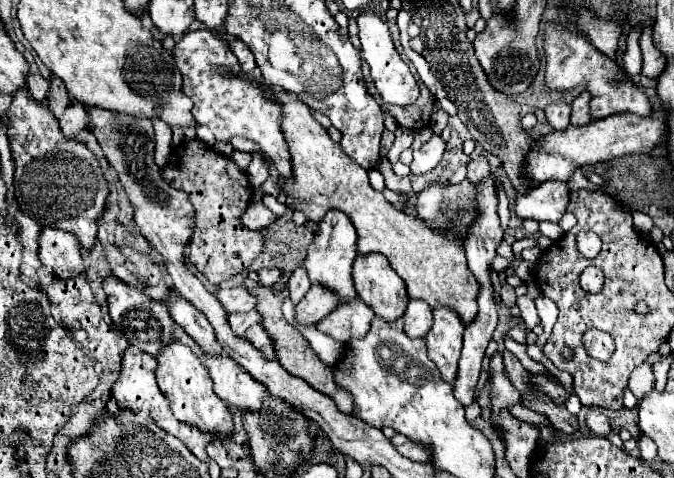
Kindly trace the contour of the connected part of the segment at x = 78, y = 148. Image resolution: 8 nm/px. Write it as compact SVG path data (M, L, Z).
M23 90L15 94L7 118L15 160L15 200L21 212L33 216L41 226L55 224L59 230L75 234L79 244L91 250L97 240L97 220L109 196L99 160L83 142L67 138L49 108L31 100Z

